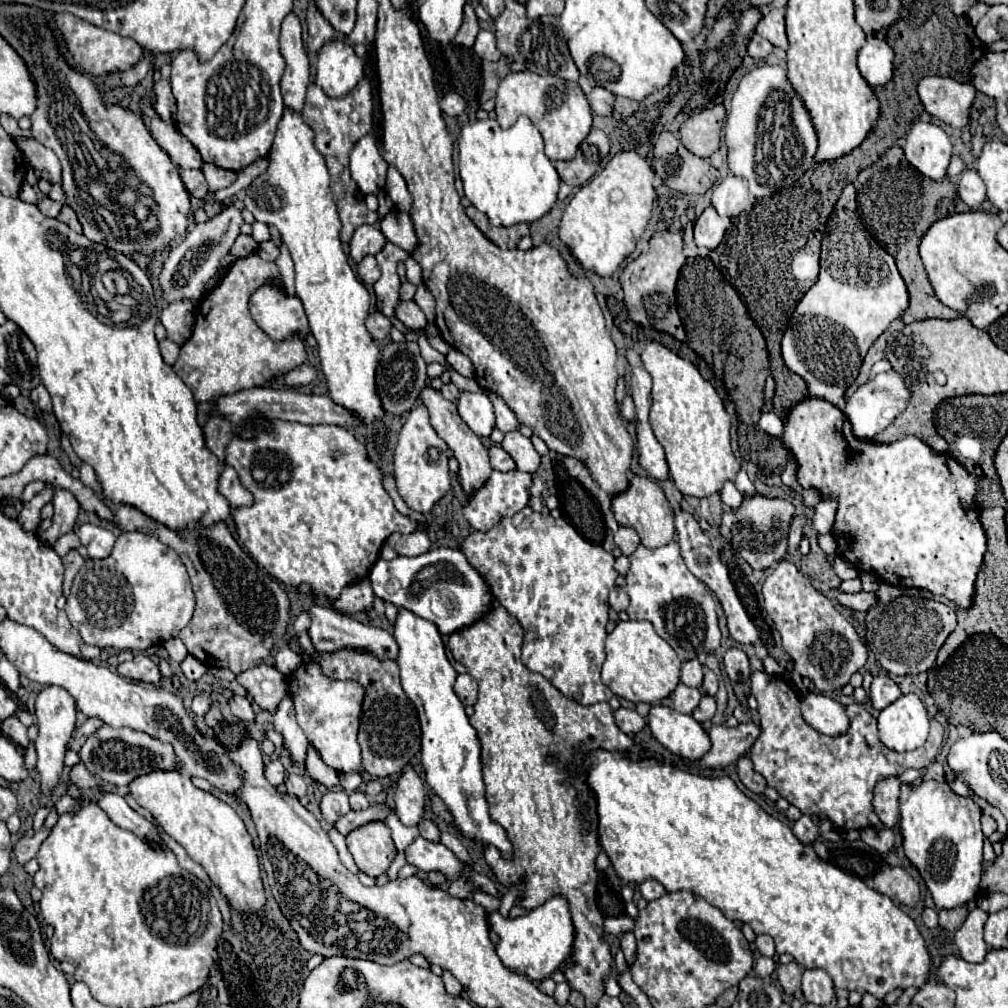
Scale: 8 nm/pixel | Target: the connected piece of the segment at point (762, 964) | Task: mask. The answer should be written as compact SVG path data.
M760 956L760 958L754 962L754 972L756 972L758 976L770 976L770 974L774 972L774 968L776 968L776 964L774 964L772 958Z

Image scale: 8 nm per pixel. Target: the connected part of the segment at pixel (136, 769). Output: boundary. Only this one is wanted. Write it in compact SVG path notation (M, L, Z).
M102 726L96 734L92 734L84 742L82 762L94 776L100 776L104 782L110 782L114 786L128 786L134 778L144 776L152 770L178 770L172 746L144 732L136 732L130 728L112 728L112 726Z

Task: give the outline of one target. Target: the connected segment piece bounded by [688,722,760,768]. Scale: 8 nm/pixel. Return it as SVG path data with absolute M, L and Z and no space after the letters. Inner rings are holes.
M754 722L740 724L738 728L728 726L712 726L708 730L712 748L696 762L688 762L690 766L698 768L724 768L744 756L754 740L760 736L760 728Z

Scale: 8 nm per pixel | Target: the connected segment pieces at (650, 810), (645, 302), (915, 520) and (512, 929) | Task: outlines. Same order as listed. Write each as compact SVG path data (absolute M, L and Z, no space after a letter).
M608 750L592 752L592 756L584 762L584 768L588 772L588 784L596 792L596 800L598 800L598 816L600 816L598 832L600 832L602 850L606 850L606 854L610 856L618 876L622 880L640 884L640 882L652 878L652 880L658 880L668 892L690 890L692 894L704 898L710 906L716 906L726 918L750 924L754 934L770 934L774 938L774 942L776 942L776 952L778 954L784 954L784 952L792 954L796 958L796 962L800 962L808 970L814 970L814 968L826 970L836 988L856 990L860 994L870 992L876 998L882 998L884 994L888 994L888 992L892 992L896 988L910 988L910 986L922 988L924 982L928 980L928 974L932 970L932 958L930 958L930 952L928 952L928 948L924 944L924 938L918 932L914 920L906 912L902 912L902 908L896 906L888 896L868 888L860 878L842 872L840 868L836 868L830 862L822 862L822 858L814 852L814 848L810 844L802 844L784 822L780 822L778 818L772 818L752 798L744 796L744 792L740 792L740 788L736 786L736 782L732 778L728 778L728 776L706 778L706 776L690 774L690 772L684 772L684 770L674 768L670 764L664 764L664 762L660 762L656 758L646 758L646 760L640 760L640 762L632 762L632 760L626 758L624 752L608 752Z
M658 232L650 238L650 252L640 254L622 270L620 284L624 290L624 304L632 322L654 328L658 332L668 332L676 340L684 340L684 326L676 310L676 280L680 268L684 266L684 260L682 236L678 232Z
M810 396L788 410L788 416L784 416L784 434L778 440L796 462L798 484L802 488L816 488L822 498L838 500L832 536L844 560L860 572L872 574L876 582L930 590L952 600L958 610L970 610L974 606L972 594L986 552L986 534L976 504L980 480L968 474L960 462L950 454L932 450L916 436L904 436L890 444L860 440L852 434L852 424L842 410Z
M552 896L528 916L514 920L502 918L498 912L490 914L490 928L500 936L496 952L504 960L504 964L514 972L528 974L530 980L544 980L552 976L552 972L556 972L560 964L572 954L576 940L570 906L564 896Z

